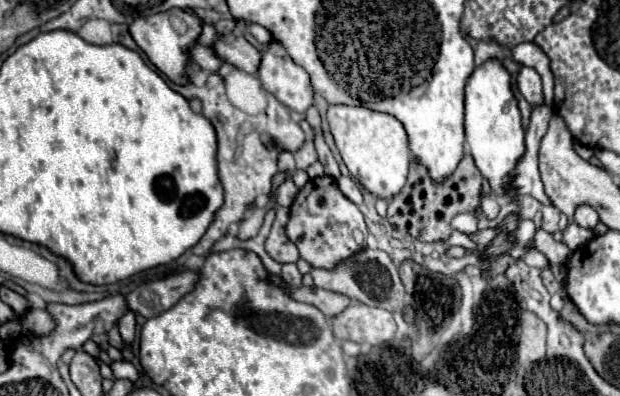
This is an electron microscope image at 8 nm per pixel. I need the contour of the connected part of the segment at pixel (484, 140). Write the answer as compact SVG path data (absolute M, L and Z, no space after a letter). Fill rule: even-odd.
M497 58L485 60L481 66L475 66L465 84L465 136L467 136L471 156L475 158L475 164L481 170L481 174L489 180L493 194L495 196L515 196L513 192L505 192L505 186L507 186L511 170L515 168L517 160L525 152L525 128L521 124L521 112L519 112L517 100L513 96L511 74L503 68L501 60L497 60Z

